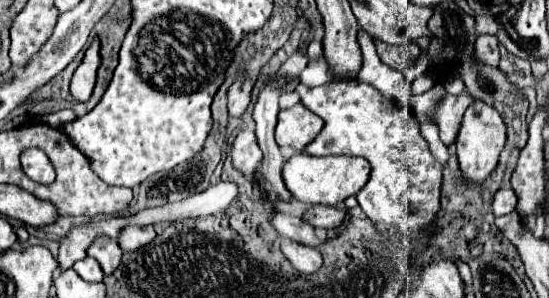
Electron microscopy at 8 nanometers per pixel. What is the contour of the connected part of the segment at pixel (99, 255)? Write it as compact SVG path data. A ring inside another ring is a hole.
M99 237L91 247L89 247L89 255L95 257L103 269L105 275L111 275L119 263L121 263L121 247L117 245L115 239L107 239L107 237Z

